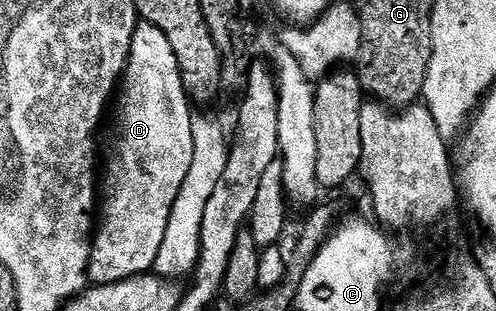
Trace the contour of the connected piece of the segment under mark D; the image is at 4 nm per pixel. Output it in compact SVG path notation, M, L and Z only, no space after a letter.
M139 21L133 36L132 48L130 49L130 60L126 65L126 73L122 75L120 89L116 94L116 106L118 111L114 114L114 139L110 142L110 151L104 154L104 173L100 178L100 221L92 234L92 245L90 247L90 268L88 278L95 286L107 286L116 284L120 280L128 280L137 274L148 274L153 271L156 264L156 256L160 253L160 244L164 244L164 232L168 232L168 216L172 216L172 208L176 204L176 196L180 196L180 188L184 188L184 180L188 180L188 168L192 168L192 156L194 155L194 137L192 136L192 124L195 115L190 114L191 99L186 93L182 83L182 73L178 67L176 56L172 52L172 44L168 44L168 36L160 32L150 22Z

